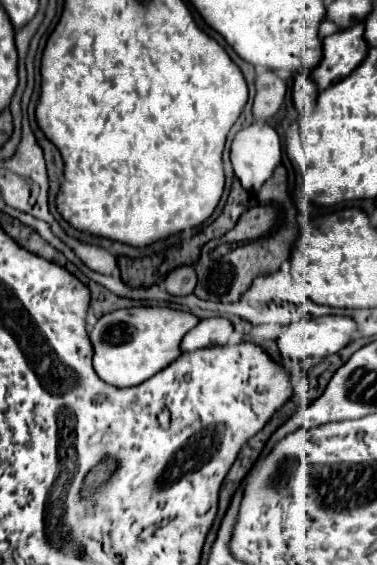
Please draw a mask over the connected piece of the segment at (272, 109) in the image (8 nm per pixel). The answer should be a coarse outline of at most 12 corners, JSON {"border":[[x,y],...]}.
{"border":[[275,72],[257,74],[253,116],[267,122],[283,106],[287,84]]}

